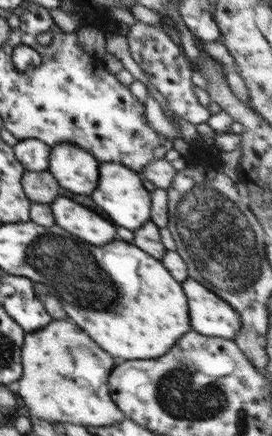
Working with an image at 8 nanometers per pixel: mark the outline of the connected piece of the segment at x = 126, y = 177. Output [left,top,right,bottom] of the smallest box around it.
[92,162,151,232]

